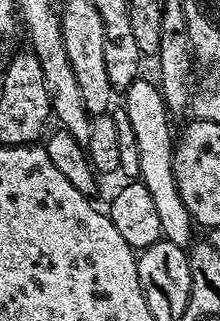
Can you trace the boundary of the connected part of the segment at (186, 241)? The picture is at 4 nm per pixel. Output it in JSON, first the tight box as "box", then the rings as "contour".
{"box":[122,78,194,249],"contour":[[[138,78],[123,93],[122,106],[126,114],[130,114],[130,126],[134,129],[134,138],[138,142],[138,164],[140,166],[139,183],[150,190],[150,198],[154,198],[154,207],[158,209],[158,222],[162,222],[161,237],[174,246],[187,249],[193,243],[192,228],[194,221],[189,216],[182,198],[178,194],[178,186],[174,178],[174,132],[167,105],[164,104],[163,94],[155,83],[145,78]]]}

